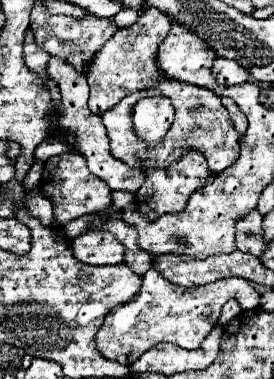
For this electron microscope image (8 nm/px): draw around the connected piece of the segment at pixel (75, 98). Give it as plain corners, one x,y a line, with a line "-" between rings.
51,57
45,70
57,82
57,86
59,86
59,98
61,98
59,106
55,106
55,110
51,112
51,124
48,127
48,135
65,142
65,144
75,146
77,152
87,158
89,170
97,178
101,178
103,182
107,182
111,190
125,190
125,192
131,192
135,196
135,192
141,188
141,184
145,180
143,170
127,168
119,160
115,160
111,156
111,152
109,152
109,138
107,138
105,126
101,122
101,116
93,114
89,110
89,106
87,106
87,78
83,74
77,74
69,64
65,64
63,60
55,57

